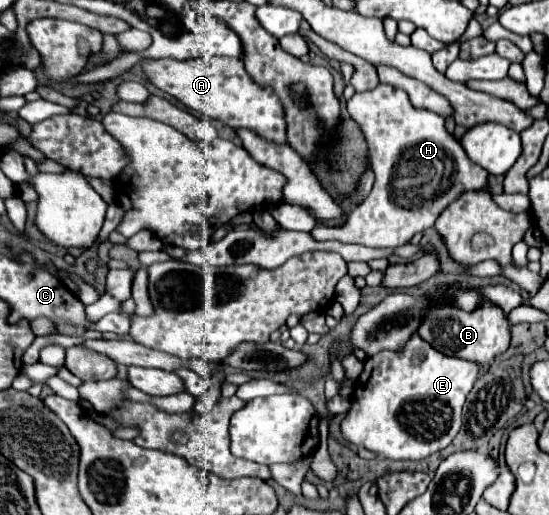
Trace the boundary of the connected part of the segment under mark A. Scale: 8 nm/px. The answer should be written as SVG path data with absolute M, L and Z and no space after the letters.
M203 57L203 59L187 59L187 61L151 59L143 65L143 69L153 85L173 95L189 109L195 109L211 119L222 121L234 131L253 129L257 131L257 135L263 135L273 143L287 141L285 119L277 95L273 95L271 89L261 89L259 85L255 85L239 59L231 59L231 57Z

